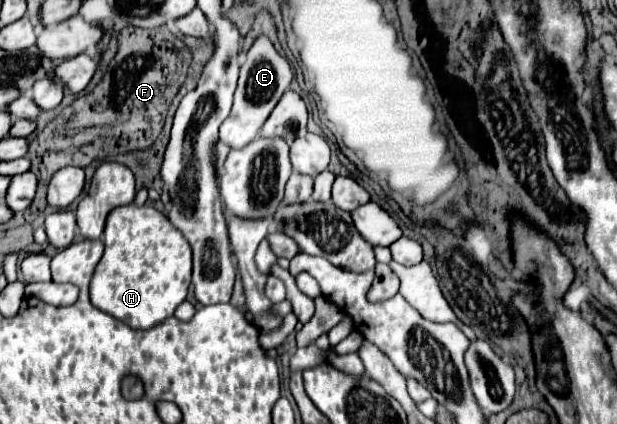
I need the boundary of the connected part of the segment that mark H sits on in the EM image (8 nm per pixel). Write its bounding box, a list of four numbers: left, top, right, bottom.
[90,204,192,330]

